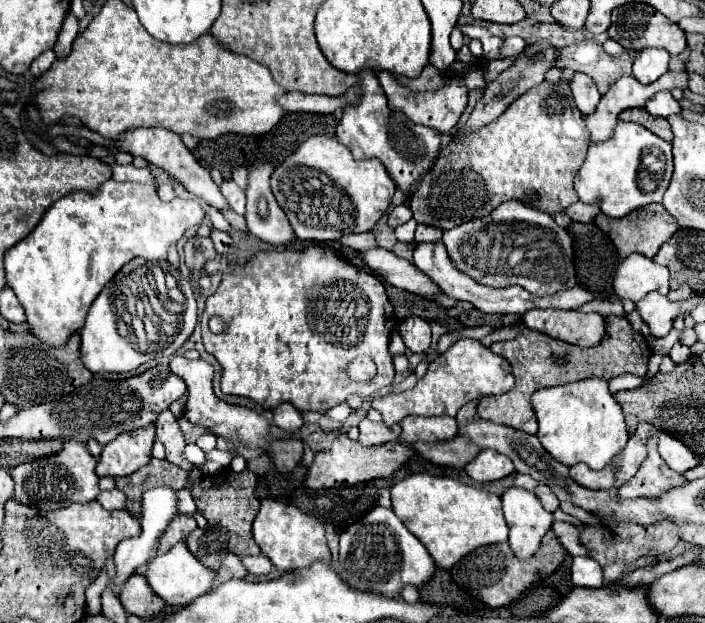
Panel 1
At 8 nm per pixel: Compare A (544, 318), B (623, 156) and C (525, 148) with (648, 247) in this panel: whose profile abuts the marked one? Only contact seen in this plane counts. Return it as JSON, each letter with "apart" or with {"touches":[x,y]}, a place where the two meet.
{"A":"apart","B":{"touches":[630,211]},"C":"apart"}

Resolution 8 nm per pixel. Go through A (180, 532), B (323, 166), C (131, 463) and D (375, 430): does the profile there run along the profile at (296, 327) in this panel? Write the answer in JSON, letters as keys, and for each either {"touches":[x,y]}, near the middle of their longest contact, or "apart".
{"A":"apart","B":{"touches":[320,243]},"C":"apart","D":"apart"}

